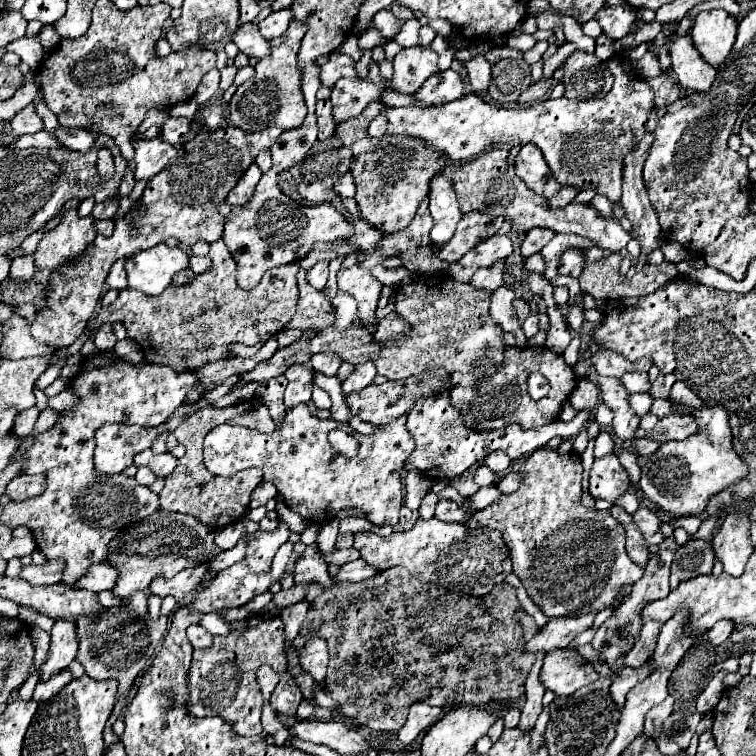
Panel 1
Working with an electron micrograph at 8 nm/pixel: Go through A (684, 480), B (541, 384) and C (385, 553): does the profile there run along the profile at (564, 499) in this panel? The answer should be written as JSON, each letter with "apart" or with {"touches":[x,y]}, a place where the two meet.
{"A":"apart","B":"apart","C":{"touches":[500,535]}}

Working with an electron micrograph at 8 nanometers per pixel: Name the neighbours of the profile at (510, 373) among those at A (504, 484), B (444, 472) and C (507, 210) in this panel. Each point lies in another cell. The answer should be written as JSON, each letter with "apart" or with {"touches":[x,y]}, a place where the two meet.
{"A":"apart","B":{"touches":[496,428]},"C":"apart"}

